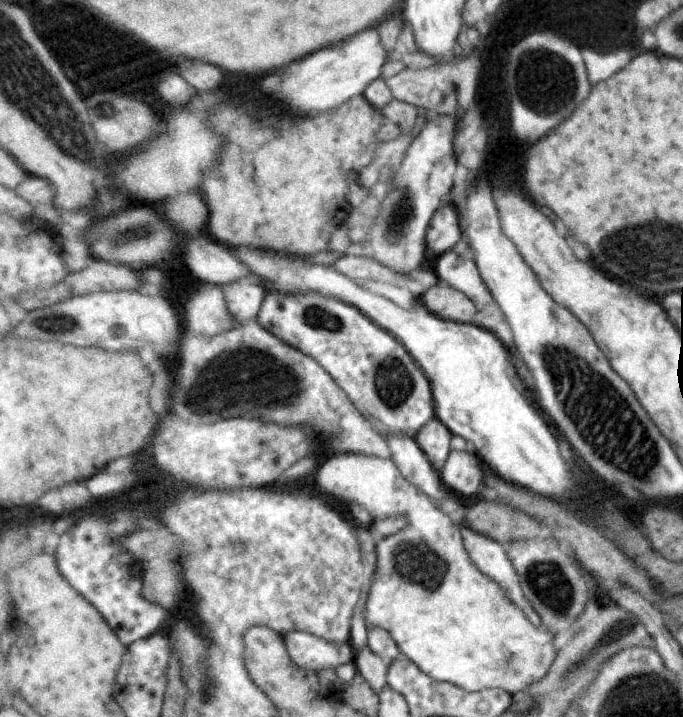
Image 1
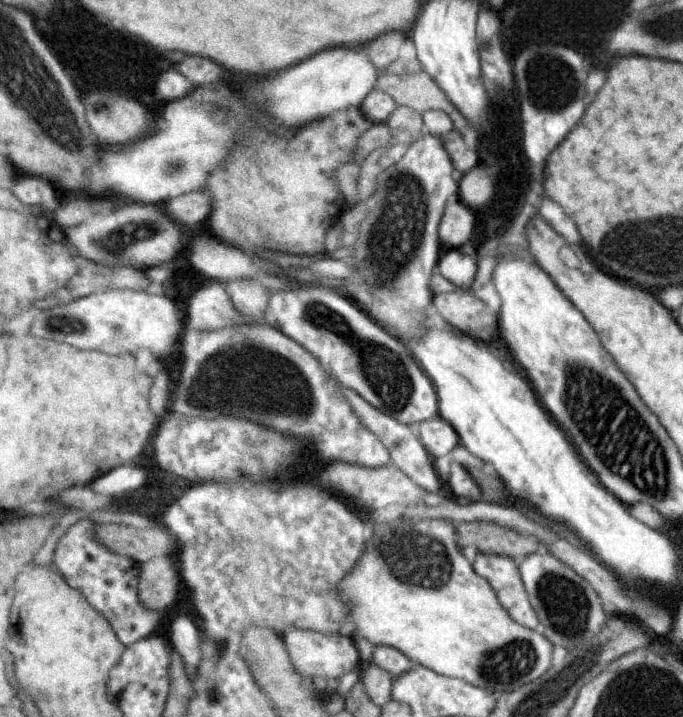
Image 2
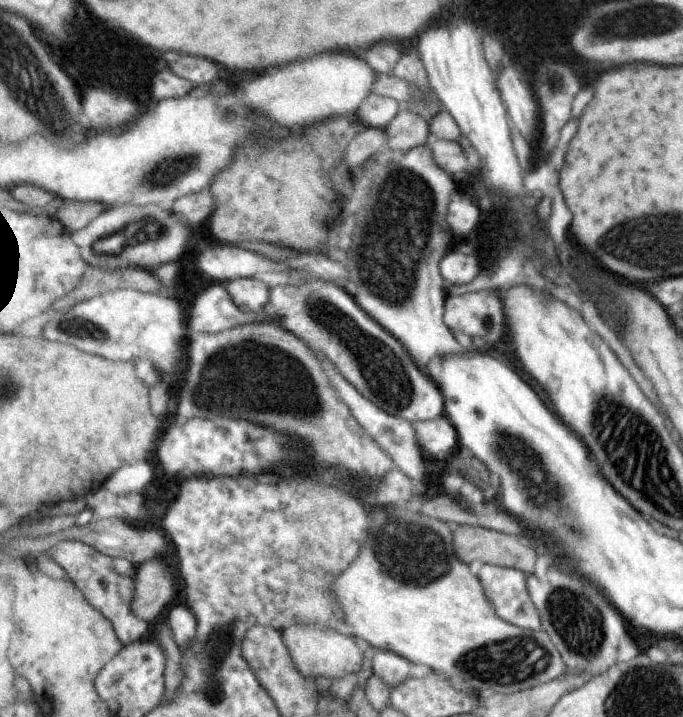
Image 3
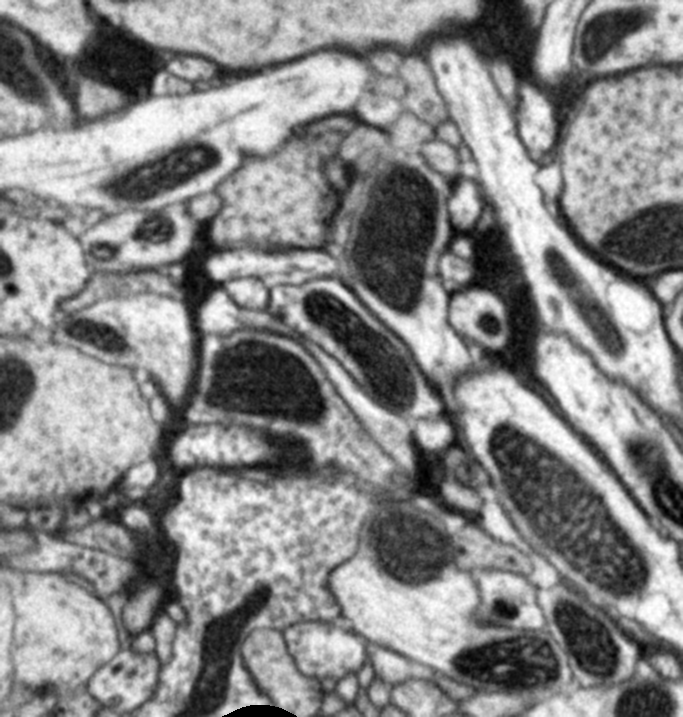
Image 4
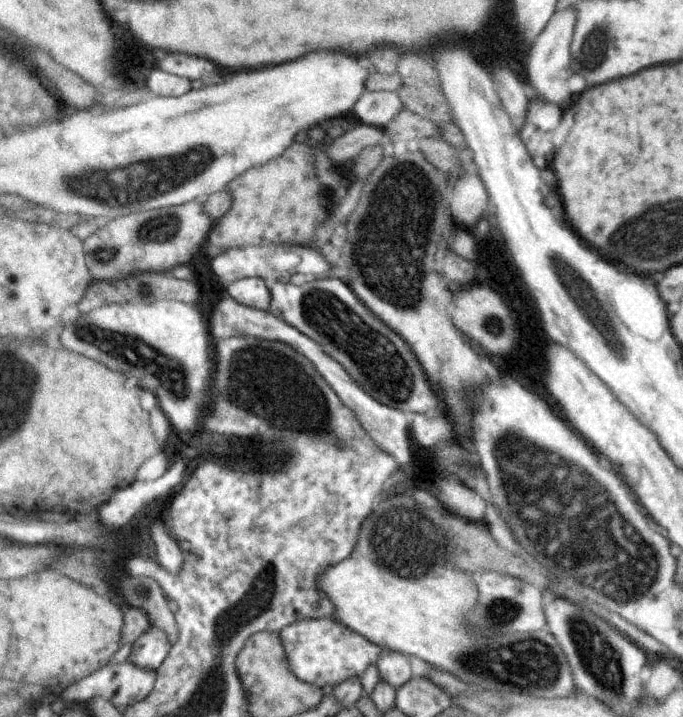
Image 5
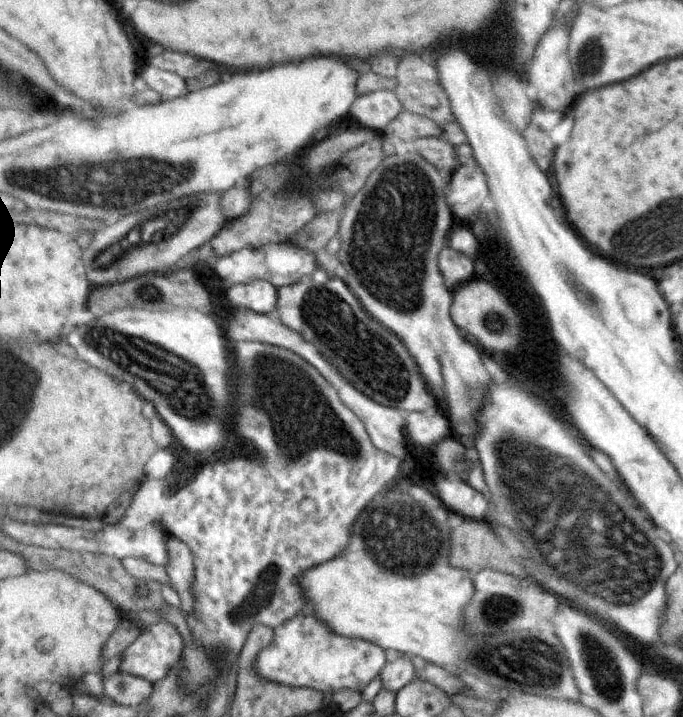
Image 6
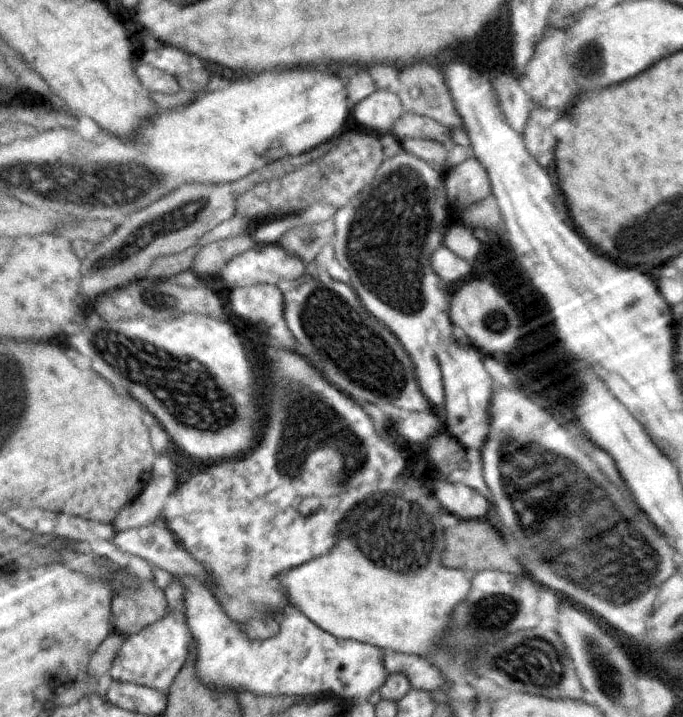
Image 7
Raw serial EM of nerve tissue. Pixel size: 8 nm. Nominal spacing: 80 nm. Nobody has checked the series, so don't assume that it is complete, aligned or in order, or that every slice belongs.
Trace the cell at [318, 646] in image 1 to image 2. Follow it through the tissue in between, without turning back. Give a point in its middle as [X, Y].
[315, 654]

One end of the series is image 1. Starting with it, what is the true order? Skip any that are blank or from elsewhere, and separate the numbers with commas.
1, 2, 3, 4, 5, 6, 7

